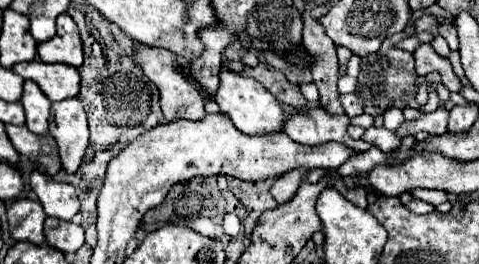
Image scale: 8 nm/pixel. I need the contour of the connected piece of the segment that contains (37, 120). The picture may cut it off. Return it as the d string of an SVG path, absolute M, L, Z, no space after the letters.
M25 81L21 105L23 105L25 117L27 117L25 125L33 133L37 133L37 135L47 133L47 129L49 129L49 109L51 109L51 101L45 97L45 93L33 81Z

